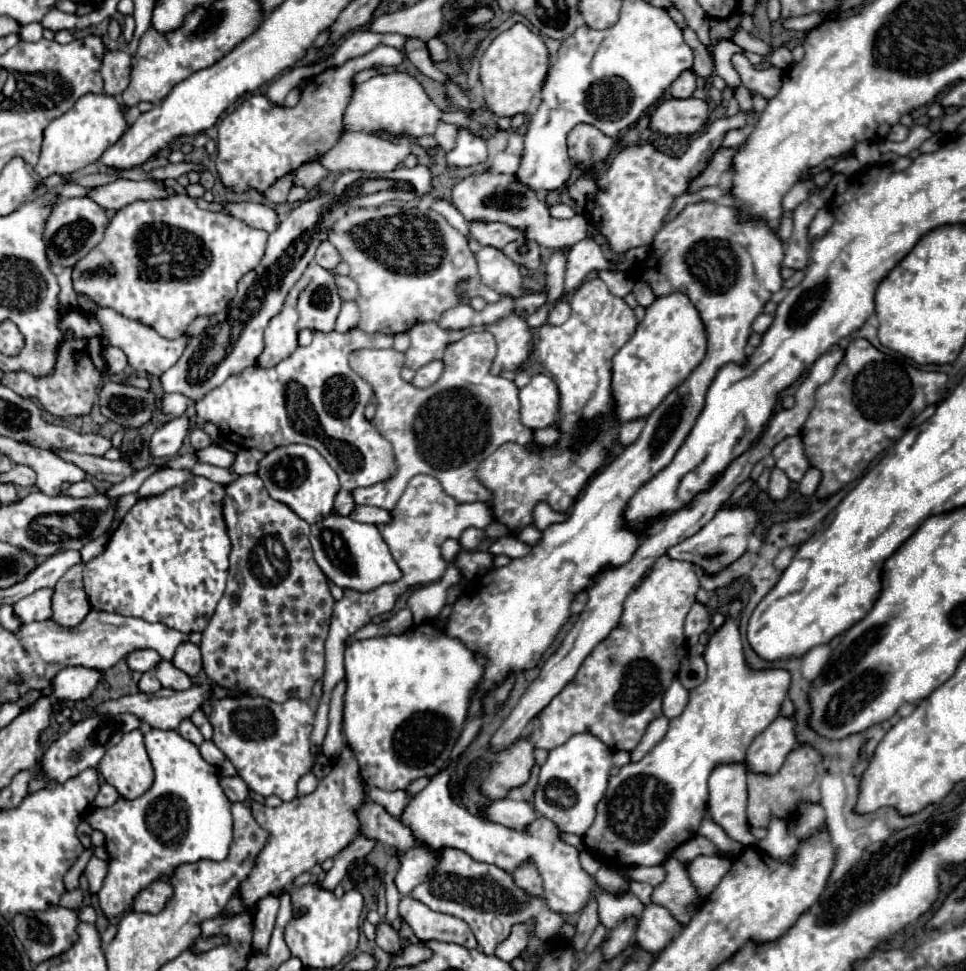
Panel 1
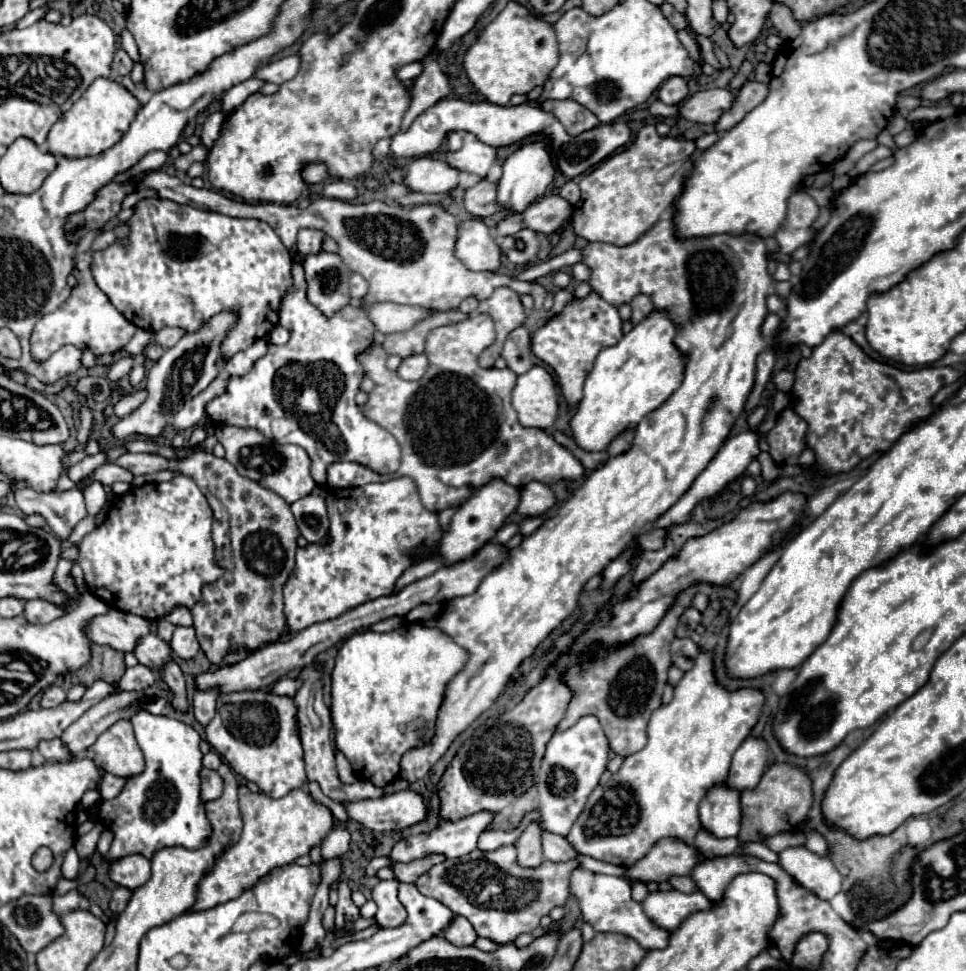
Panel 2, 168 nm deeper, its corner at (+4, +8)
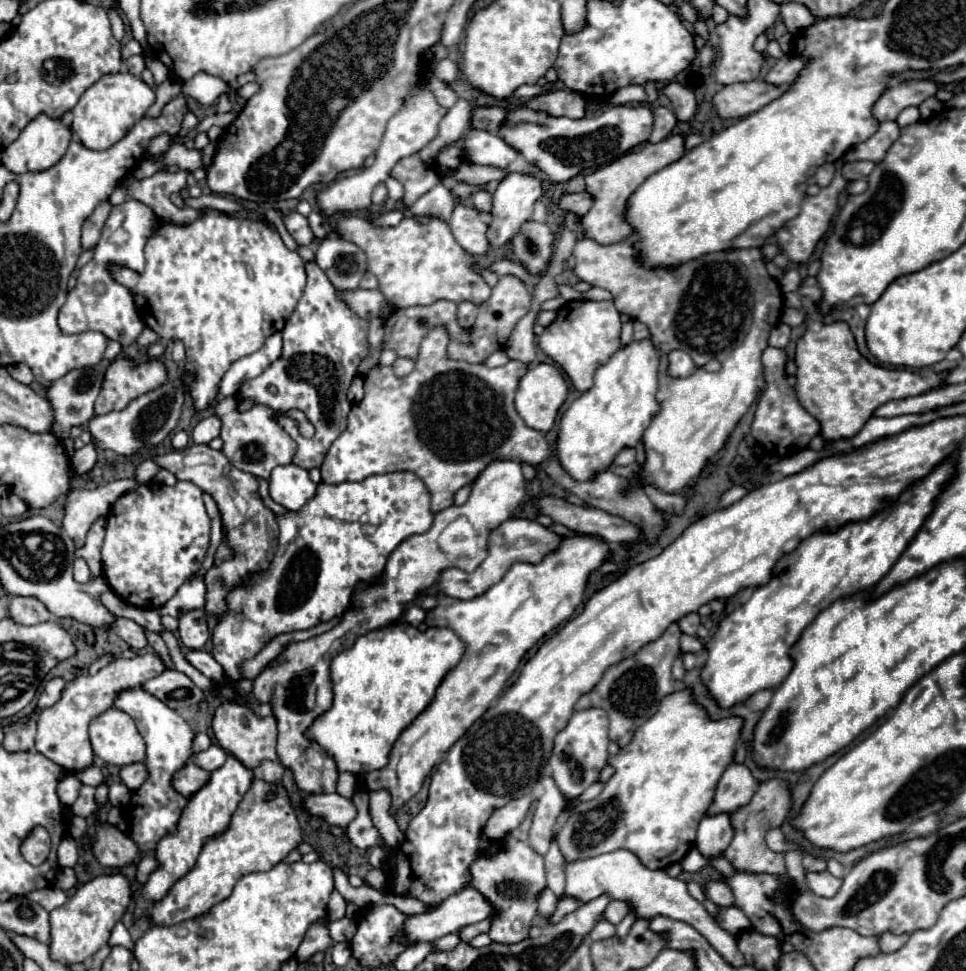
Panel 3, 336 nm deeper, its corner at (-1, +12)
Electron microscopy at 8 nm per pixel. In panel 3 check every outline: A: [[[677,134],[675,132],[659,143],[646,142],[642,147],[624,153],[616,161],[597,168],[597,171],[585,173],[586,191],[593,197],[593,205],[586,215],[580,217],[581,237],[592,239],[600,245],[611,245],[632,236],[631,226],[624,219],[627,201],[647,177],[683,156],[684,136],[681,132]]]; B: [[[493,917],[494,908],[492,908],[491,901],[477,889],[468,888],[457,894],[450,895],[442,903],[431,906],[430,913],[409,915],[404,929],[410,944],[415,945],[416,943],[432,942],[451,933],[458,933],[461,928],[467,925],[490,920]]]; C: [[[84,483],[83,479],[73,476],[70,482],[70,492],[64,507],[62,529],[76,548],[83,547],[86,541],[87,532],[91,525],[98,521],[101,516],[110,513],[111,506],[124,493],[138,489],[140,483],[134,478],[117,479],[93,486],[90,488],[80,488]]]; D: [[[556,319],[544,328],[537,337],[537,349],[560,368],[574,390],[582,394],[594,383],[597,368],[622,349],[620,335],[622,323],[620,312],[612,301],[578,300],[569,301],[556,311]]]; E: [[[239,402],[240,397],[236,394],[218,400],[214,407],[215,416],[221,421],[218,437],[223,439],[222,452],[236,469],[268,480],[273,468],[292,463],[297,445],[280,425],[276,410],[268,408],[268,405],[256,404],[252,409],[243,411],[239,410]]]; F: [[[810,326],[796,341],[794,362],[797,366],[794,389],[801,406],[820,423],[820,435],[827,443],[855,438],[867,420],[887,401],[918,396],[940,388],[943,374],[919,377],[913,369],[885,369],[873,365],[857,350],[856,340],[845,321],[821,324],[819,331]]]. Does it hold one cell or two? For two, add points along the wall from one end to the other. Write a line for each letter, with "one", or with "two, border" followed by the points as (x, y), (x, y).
A: one
B: one
C: one
D: one
E: one
F: one

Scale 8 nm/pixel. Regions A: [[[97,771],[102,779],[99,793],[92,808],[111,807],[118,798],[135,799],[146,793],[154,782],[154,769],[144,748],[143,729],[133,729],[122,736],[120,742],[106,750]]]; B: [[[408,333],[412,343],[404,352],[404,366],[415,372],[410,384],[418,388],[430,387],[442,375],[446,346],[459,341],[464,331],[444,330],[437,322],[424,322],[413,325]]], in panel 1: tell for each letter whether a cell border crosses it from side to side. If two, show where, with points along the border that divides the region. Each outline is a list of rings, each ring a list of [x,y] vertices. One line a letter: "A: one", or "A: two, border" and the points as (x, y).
A: two, border (102, 781), (108, 782), (121, 797)
B: two, border (442, 360), (431, 360), (414, 371)

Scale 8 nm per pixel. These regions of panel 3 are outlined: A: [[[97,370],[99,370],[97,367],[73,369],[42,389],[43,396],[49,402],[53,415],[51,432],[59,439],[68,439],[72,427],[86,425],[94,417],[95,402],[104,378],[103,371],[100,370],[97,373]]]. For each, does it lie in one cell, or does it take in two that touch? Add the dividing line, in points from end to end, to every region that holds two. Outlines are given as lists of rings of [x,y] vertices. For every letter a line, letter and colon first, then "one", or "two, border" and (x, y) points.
A: one

